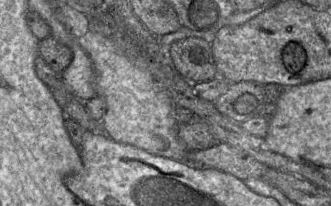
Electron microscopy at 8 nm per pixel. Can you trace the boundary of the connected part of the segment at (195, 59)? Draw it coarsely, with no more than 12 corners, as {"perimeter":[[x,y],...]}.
{"perimeter":[[173,42],[177,72],[192,84],[217,77],[211,42]]}

